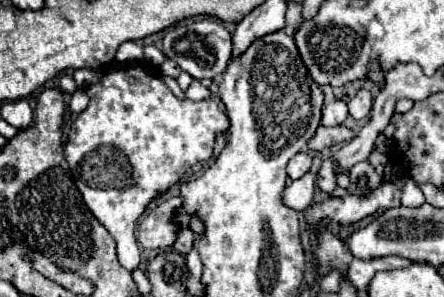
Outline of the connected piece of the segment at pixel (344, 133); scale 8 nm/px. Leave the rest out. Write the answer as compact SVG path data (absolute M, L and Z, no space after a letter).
M337 125L337 127L319 127L315 137L309 141L309 149L321 151L325 147L333 147L335 143L343 143L343 141L351 141L355 135L349 127L345 125Z

